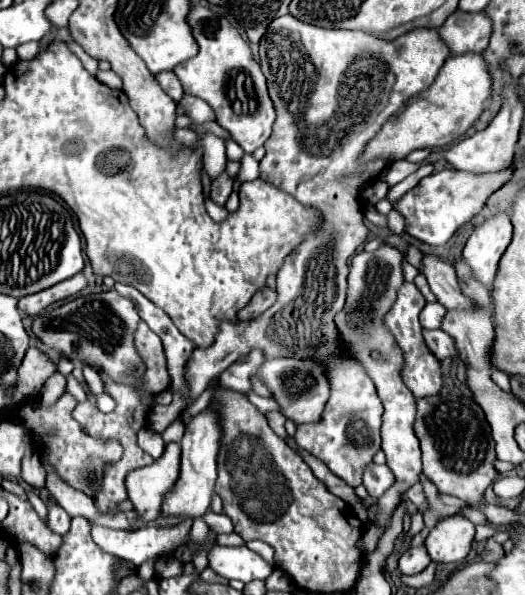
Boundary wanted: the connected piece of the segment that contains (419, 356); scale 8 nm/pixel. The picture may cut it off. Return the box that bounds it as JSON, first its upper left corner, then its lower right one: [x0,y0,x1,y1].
[385,283,441,399]

